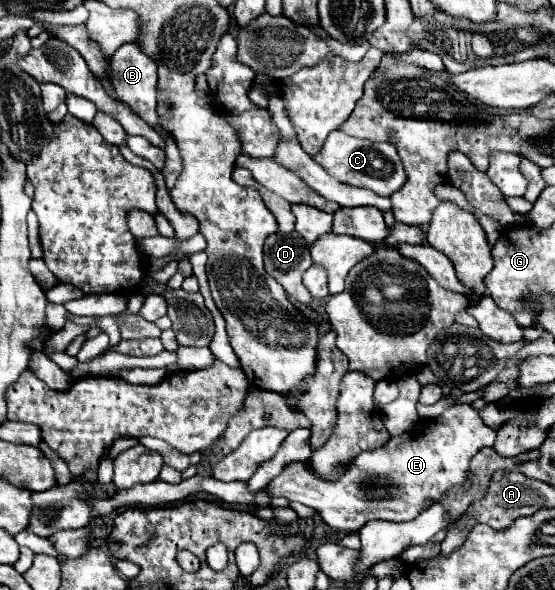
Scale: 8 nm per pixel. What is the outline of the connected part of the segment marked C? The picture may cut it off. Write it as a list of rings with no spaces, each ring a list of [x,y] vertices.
[[[342,130],[329,134],[323,148],[313,159],[340,182],[352,184],[356,188],[368,188],[378,196],[392,196],[406,182],[402,160],[392,144],[354,138],[344,134]]]

